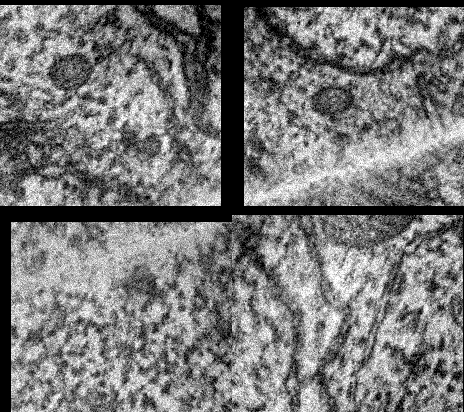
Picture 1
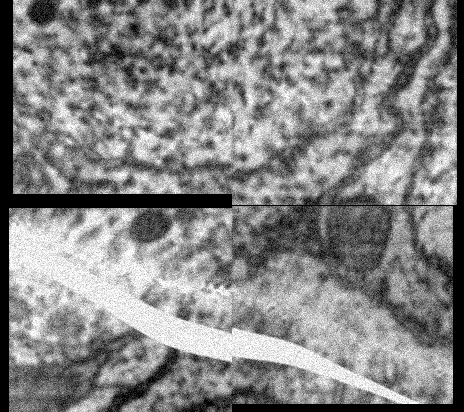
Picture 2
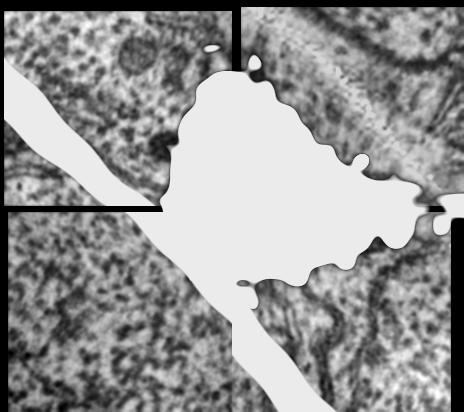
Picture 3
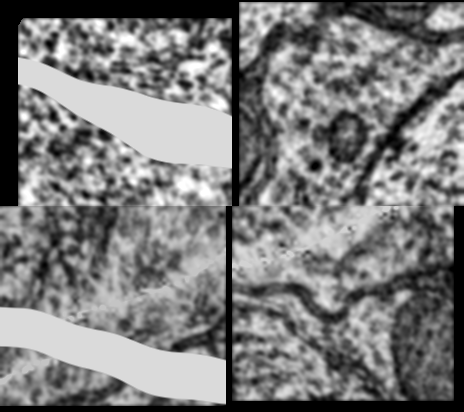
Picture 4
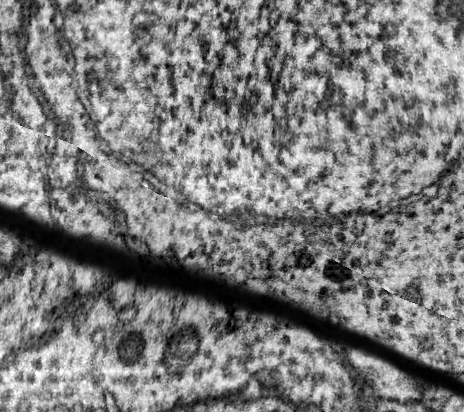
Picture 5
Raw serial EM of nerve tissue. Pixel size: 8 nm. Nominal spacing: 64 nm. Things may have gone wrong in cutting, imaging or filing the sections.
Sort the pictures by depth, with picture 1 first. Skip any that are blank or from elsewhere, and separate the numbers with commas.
1, 4, 3, 2, 5

